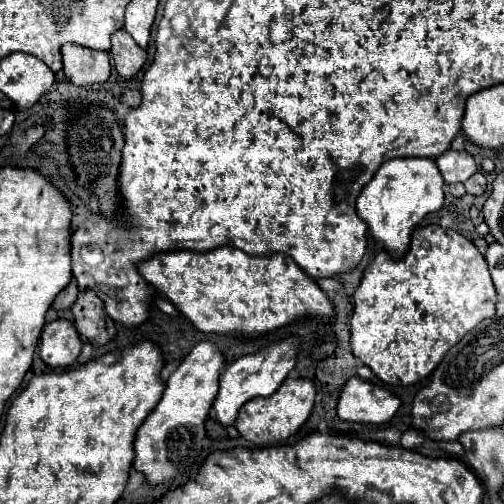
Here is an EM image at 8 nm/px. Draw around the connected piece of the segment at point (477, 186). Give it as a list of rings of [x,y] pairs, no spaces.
[[[481,172],[473,174],[467,182],[465,182],[465,188],[467,188],[467,194],[471,196],[481,196],[485,190],[487,190],[487,180]]]

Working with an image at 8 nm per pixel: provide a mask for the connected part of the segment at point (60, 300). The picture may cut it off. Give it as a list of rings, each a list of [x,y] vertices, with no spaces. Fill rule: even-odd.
[[[71,278],[71,282],[69,282],[69,286],[55,298],[55,308],[57,310],[65,310],[65,308],[71,308],[73,304],[75,304],[75,300],[77,300],[77,282]]]

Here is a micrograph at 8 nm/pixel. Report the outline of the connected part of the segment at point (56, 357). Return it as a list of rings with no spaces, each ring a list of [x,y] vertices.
[[[71,320],[49,322],[39,340],[39,356],[51,368],[71,366],[81,352],[81,336]]]

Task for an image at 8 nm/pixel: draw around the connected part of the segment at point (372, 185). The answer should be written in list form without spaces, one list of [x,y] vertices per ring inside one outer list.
[[[395,158],[385,162],[373,180],[361,190],[357,198],[357,216],[367,224],[371,238],[389,252],[393,260],[405,256],[415,226],[431,212],[443,206],[443,178],[435,160],[423,158]]]

